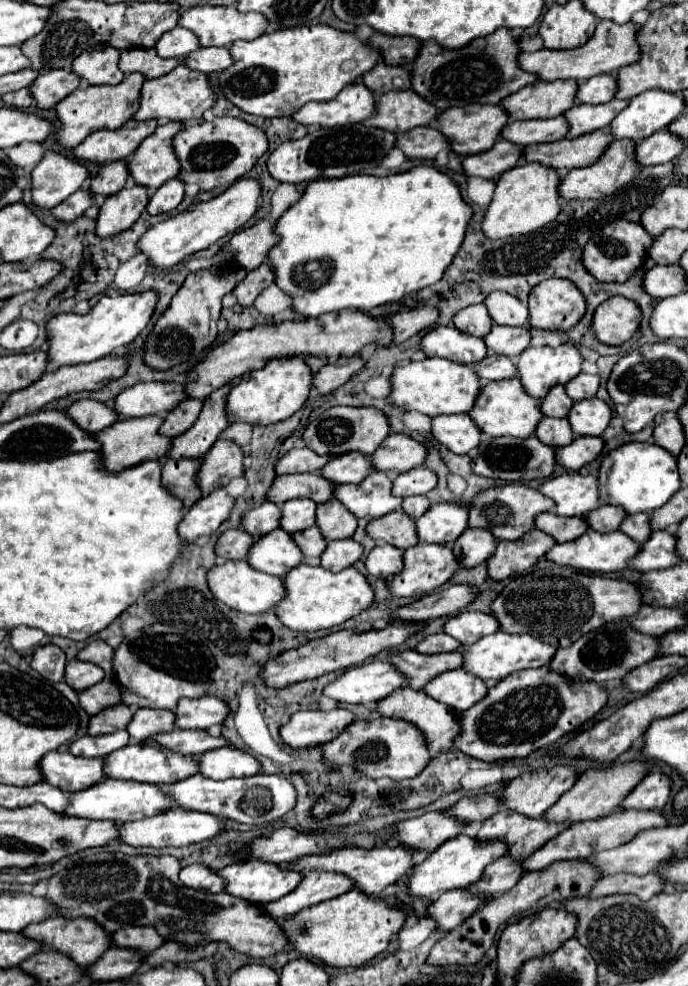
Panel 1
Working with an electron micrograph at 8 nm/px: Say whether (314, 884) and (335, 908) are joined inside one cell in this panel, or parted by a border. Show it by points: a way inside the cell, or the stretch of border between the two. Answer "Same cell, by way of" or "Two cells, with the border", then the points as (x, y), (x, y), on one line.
Two cells, with the border (278, 921), (290, 918), (304, 909), (315, 907), (317, 904), (325, 902), (325, 900), (341, 896), (341, 894), (352, 890), (354, 887)

